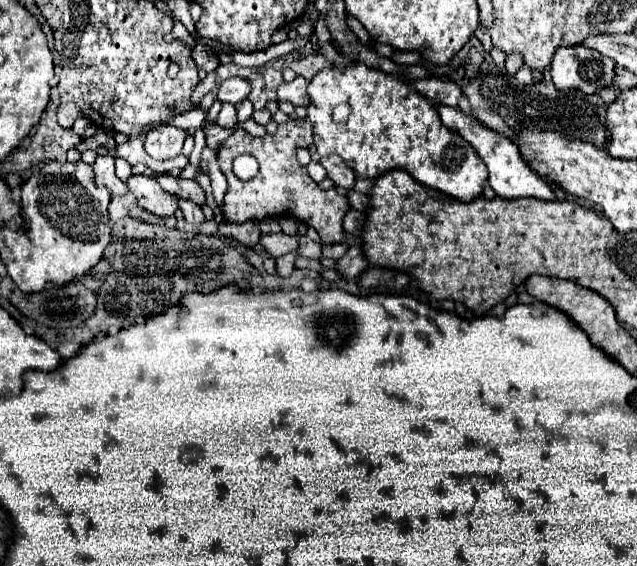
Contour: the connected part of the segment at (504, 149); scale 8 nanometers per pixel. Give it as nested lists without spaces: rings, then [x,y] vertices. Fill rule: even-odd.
[[[438,106],[438,114],[440,114],[444,126],[448,126],[454,132],[458,132],[466,142],[470,142],[472,148],[478,152],[478,156],[484,160],[484,164],[488,166],[488,172],[490,172],[490,180],[488,182],[494,188],[496,196],[500,196],[500,198],[556,200],[554,190],[548,186],[548,182],[544,182],[536,172],[532,172],[528,166],[524,166],[524,162],[520,162],[518,146],[514,146],[506,136],[500,136],[500,134],[488,130],[480,120],[476,120],[474,116],[468,116],[464,112],[460,112],[458,108]]]

